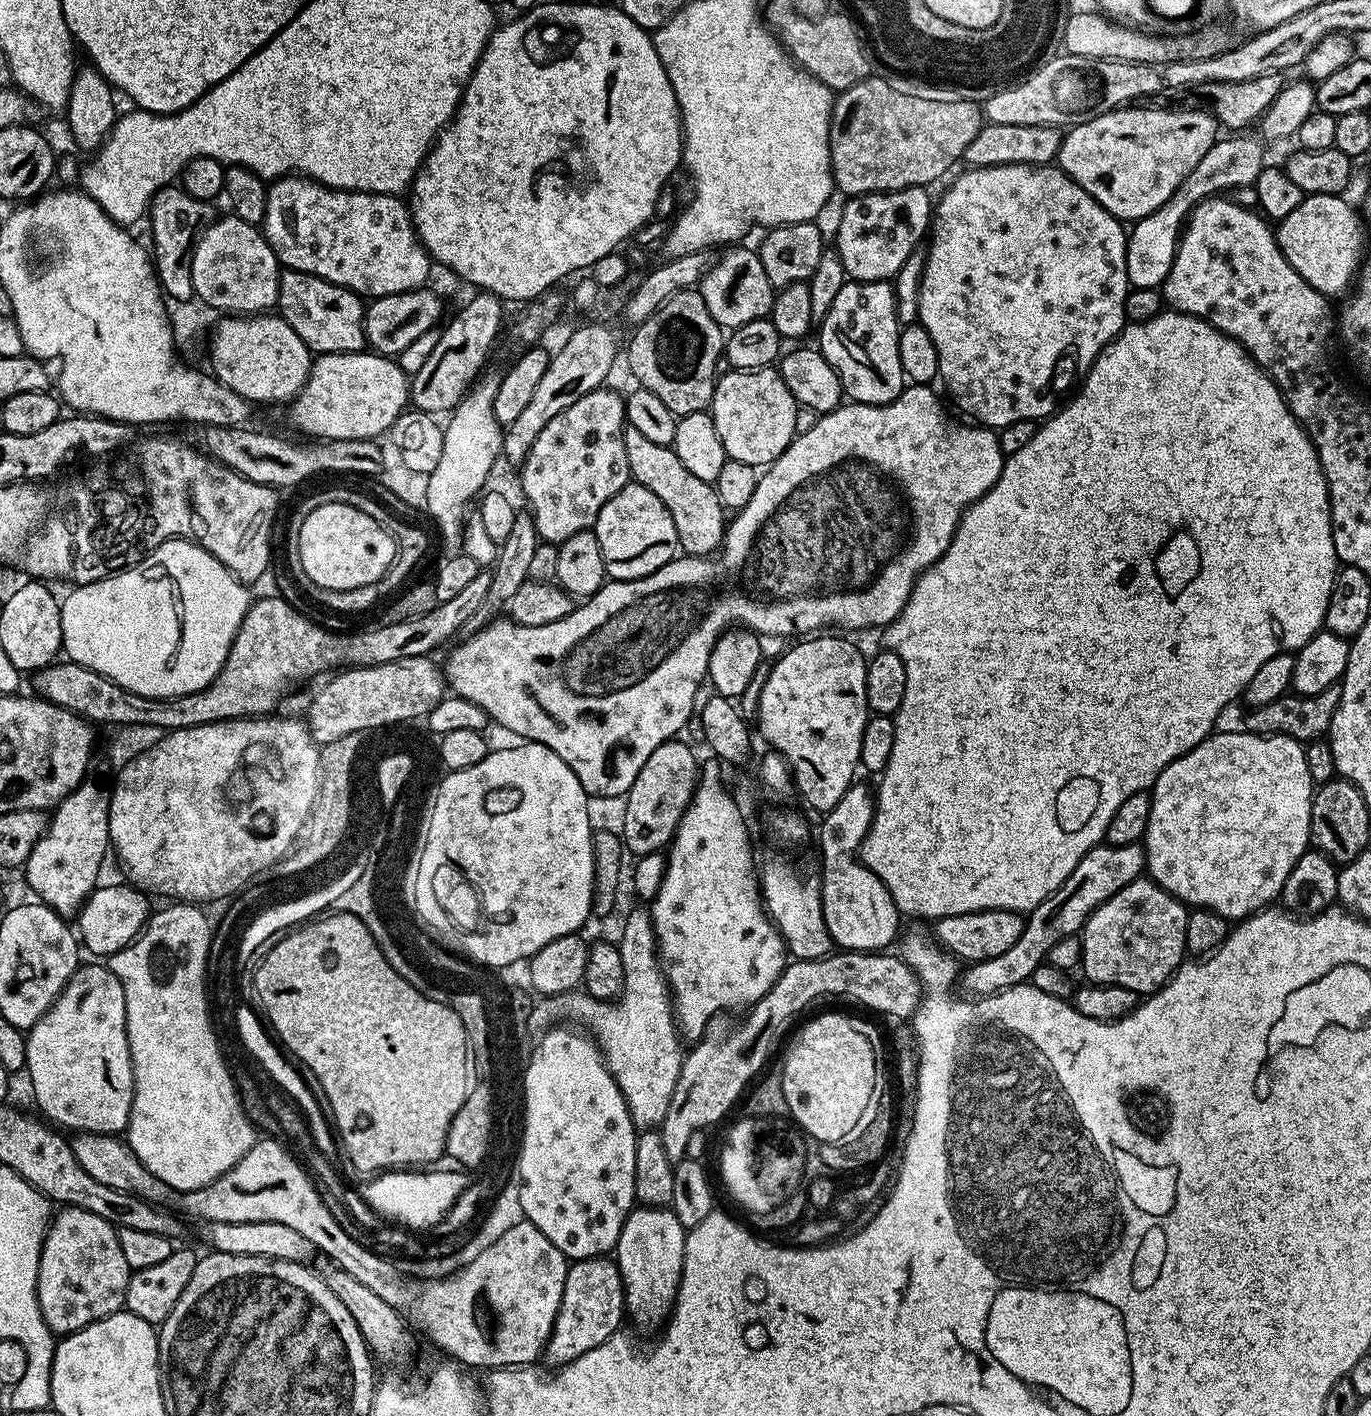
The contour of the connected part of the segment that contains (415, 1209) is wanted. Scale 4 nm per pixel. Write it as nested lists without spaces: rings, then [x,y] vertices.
[[[388,1170],[359,1189],[360,1196],[385,1219],[402,1222],[403,1227],[430,1230],[448,1213],[473,1177],[464,1170]]]

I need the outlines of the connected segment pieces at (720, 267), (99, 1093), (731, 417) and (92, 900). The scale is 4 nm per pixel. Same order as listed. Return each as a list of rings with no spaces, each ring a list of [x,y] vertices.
[[[732,246],[725,256],[721,255],[707,273],[700,279],[698,291],[706,302],[706,310],[720,324],[721,329],[731,330],[746,322],[763,320],[771,313],[774,289],[766,270],[762,270],[759,251],[744,246]]]
[[[85,963],[77,968],[56,1001],[48,1007],[48,1013],[33,1028],[27,1029],[26,1066],[34,1082],[35,1107],[40,1107],[53,1125],[64,1130],[76,1128],[72,1130],[77,1133],[120,1134],[128,1127],[136,1089],[134,1057],[128,1045],[126,998],[122,982],[118,982],[115,974],[103,963],[92,963],[96,964]]]
[[[775,367],[759,368],[753,372],[733,370],[730,374],[719,377],[712,395],[710,415],[718,430],[718,438],[722,438],[725,457],[757,466],[767,466],[774,463],[787,450],[788,445],[797,435],[797,407],[795,398],[790,394],[786,382],[780,377],[779,371]]]
[[[127,882],[108,884],[105,888],[104,885],[97,886],[80,905],[78,913],[78,921],[80,920],[78,936],[83,947],[87,951],[89,948],[96,955],[93,957],[107,958],[133,944],[148,925],[148,917],[154,911],[154,905],[148,900],[151,899],[145,893]]]

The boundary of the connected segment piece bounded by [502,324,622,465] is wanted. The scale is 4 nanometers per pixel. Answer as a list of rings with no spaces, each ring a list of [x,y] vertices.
[[[584,324],[581,328],[576,328],[568,336],[568,341],[561,346],[557,352],[551,353],[546,371],[542,373],[542,378],[535,388],[534,394],[530,397],[530,403],[526,405],[526,410],[522,410],[522,415],[514,418],[512,424],[507,425],[502,432],[502,456],[506,461],[519,465],[530,454],[530,446],[534,446],[534,438],[538,438],[538,434],[542,434],[542,426],[546,426],[546,422],[550,422],[550,418],[554,418],[557,414],[562,414],[562,410],[566,410],[566,406],[574,406],[574,402],[578,402],[580,396],[590,394],[596,388],[601,387],[605,383],[604,380],[612,372],[612,367],[616,364],[616,355],[622,352],[622,340],[620,344],[620,336],[608,324]]]

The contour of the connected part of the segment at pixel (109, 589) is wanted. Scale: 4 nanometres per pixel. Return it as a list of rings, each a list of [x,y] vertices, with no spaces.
[[[179,538],[164,540],[153,552],[149,552],[140,563],[125,568],[123,572],[117,572],[104,580],[96,580],[92,584],[73,587],[71,590],[73,592],[68,597],[63,597],[60,606],[62,638],[64,639],[62,648],[67,659],[72,660],[75,664],[86,666],[90,670],[98,670],[98,674],[118,682],[118,686],[128,688],[130,691],[143,696],[188,696],[192,691],[206,687],[209,680],[214,679],[217,672],[222,670],[230,646],[240,628],[242,618],[248,613],[250,603],[249,589],[238,577],[233,576],[226,566],[222,566],[222,562],[218,562],[218,558],[214,558],[214,554],[206,551],[199,542]]]

